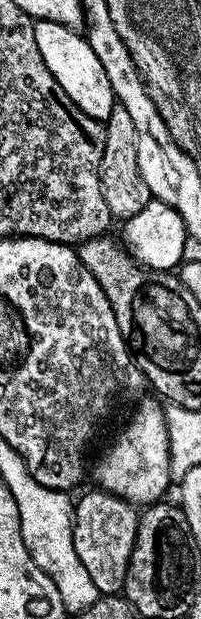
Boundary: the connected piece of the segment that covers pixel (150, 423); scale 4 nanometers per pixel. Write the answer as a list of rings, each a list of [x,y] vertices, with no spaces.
[[[142,397],[136,403],[138,406],[133,419],[122,428],[121,435],[114,440],[113,447],[102,456],[97,466],[96,485],[106,494],[113,494],[116,498],[124,498],[126,502],[134,504],[152,504],[171,486],[165,411],[156,397],[148,397]]]

